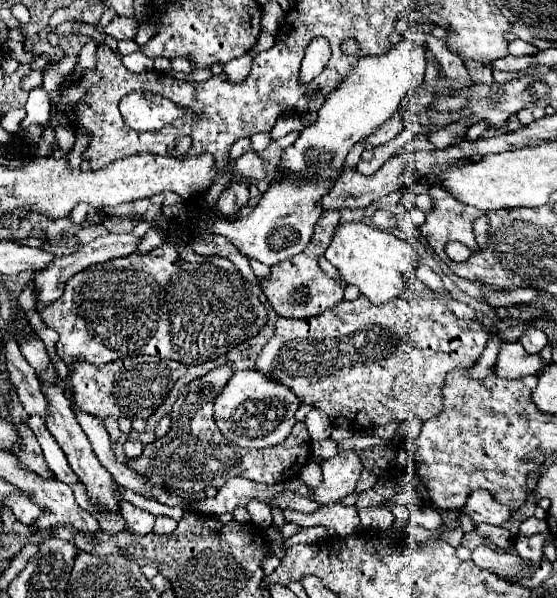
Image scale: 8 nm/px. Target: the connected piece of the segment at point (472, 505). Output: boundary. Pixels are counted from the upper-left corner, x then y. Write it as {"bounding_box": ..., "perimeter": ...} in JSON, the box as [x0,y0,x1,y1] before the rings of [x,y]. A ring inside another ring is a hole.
{"bounding_box":[462,490,512,526],"perimeter":[[[474,490],[474,494],[470,494],[462,512],[472,516],[474,524],[486,522],[486,524],[502,526],[504,522],[508,522],[512,518],[510,508],[502,506],[498,500],[494,500],[494,496],[488,490]]]}

